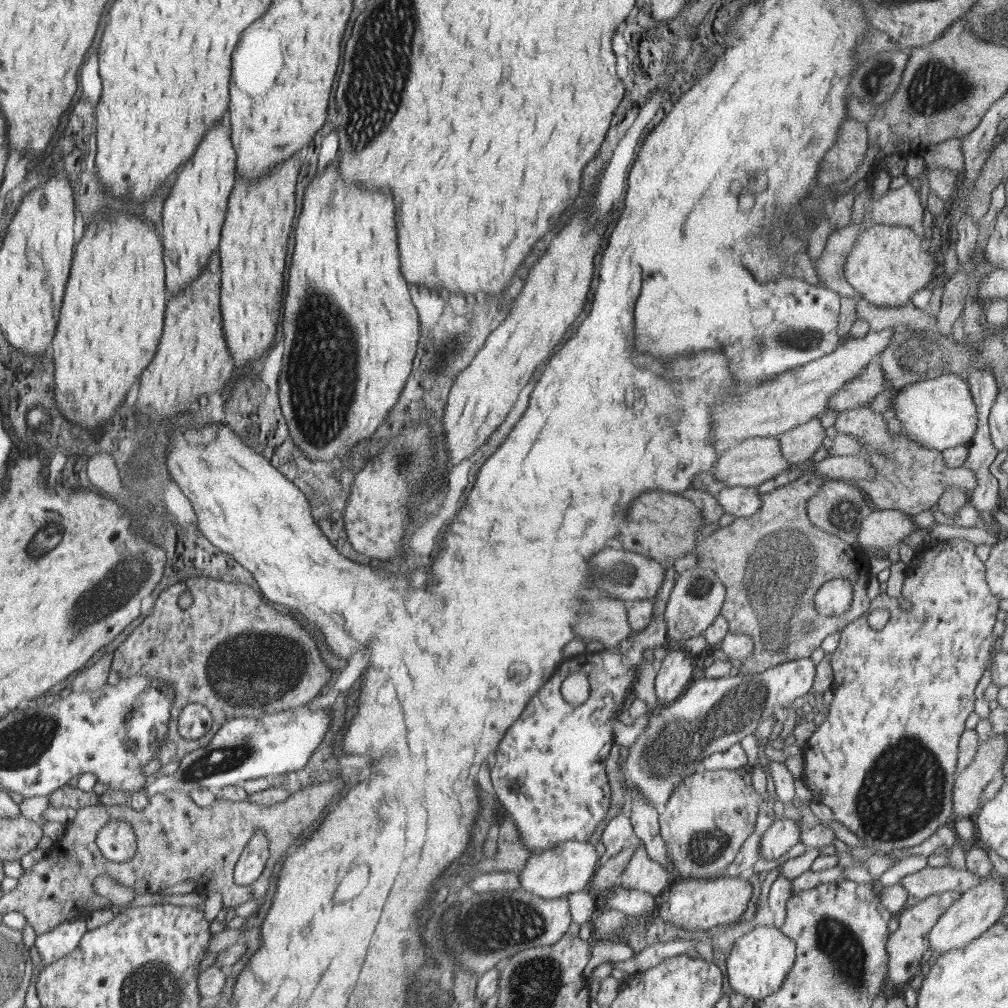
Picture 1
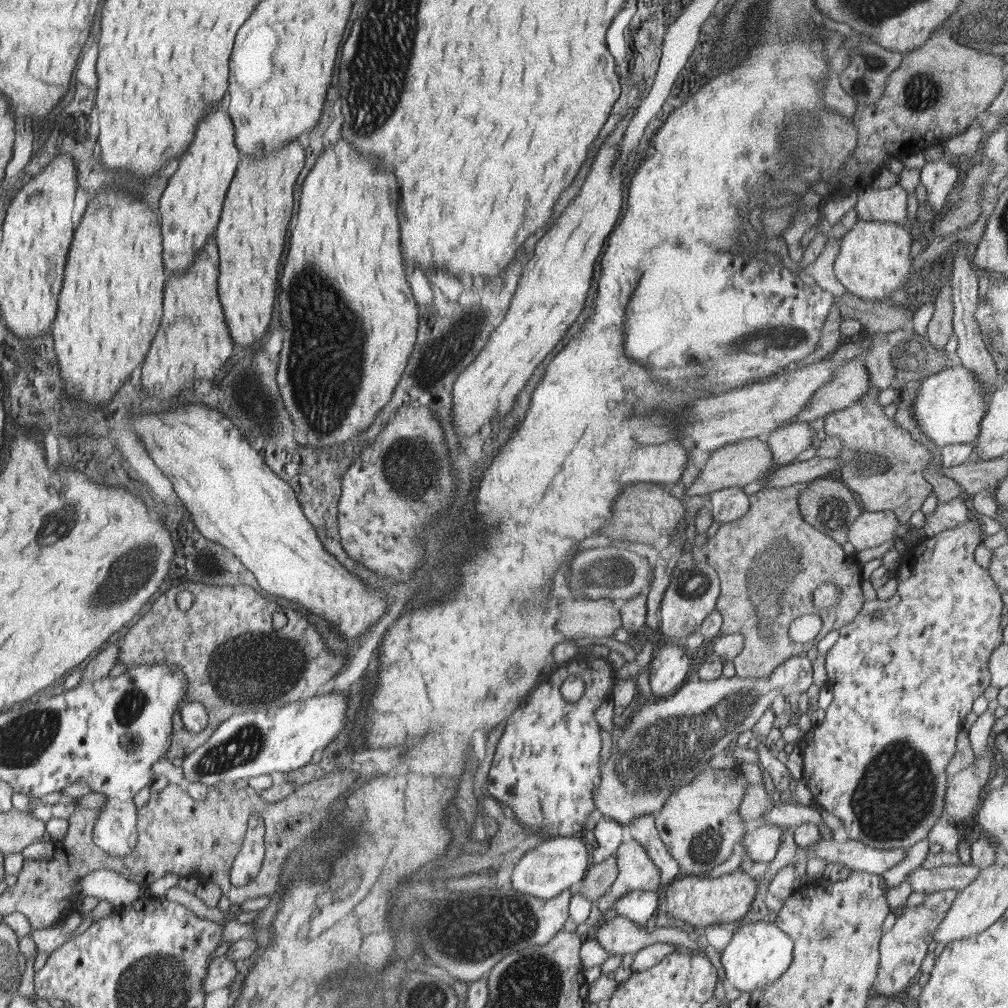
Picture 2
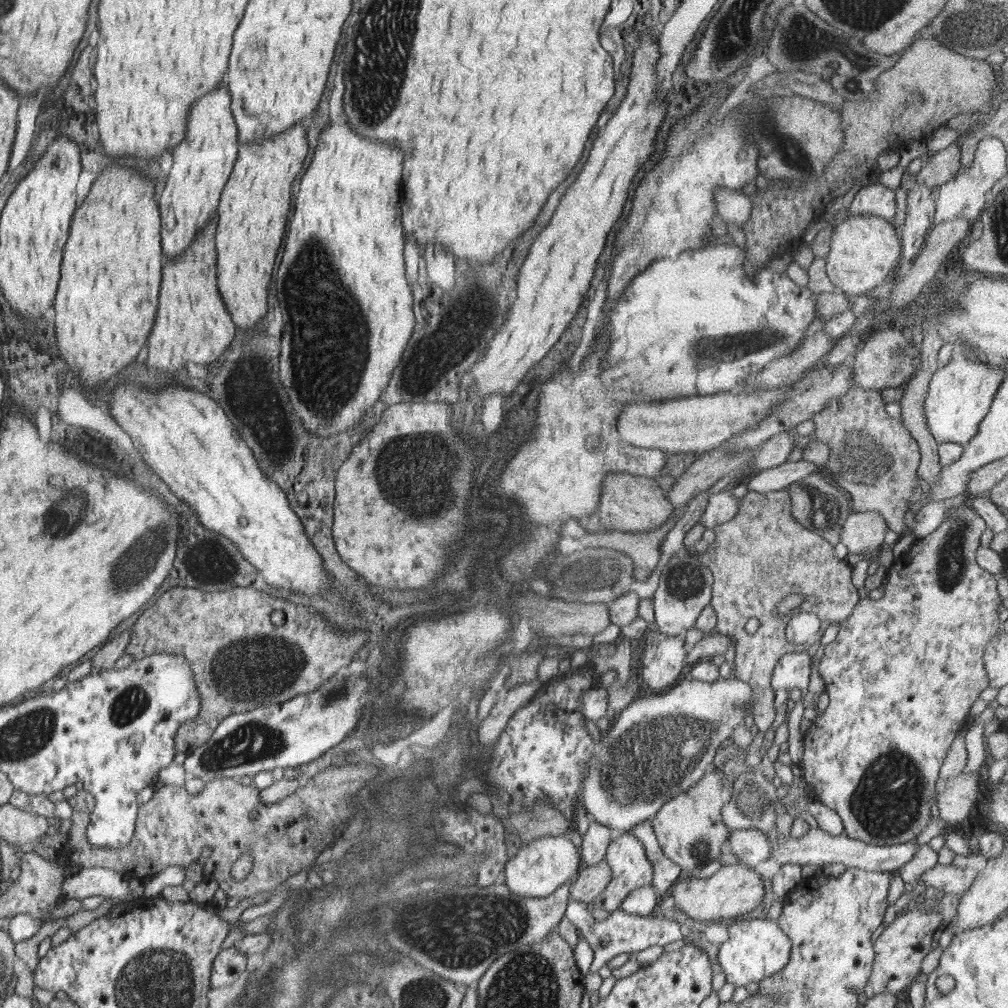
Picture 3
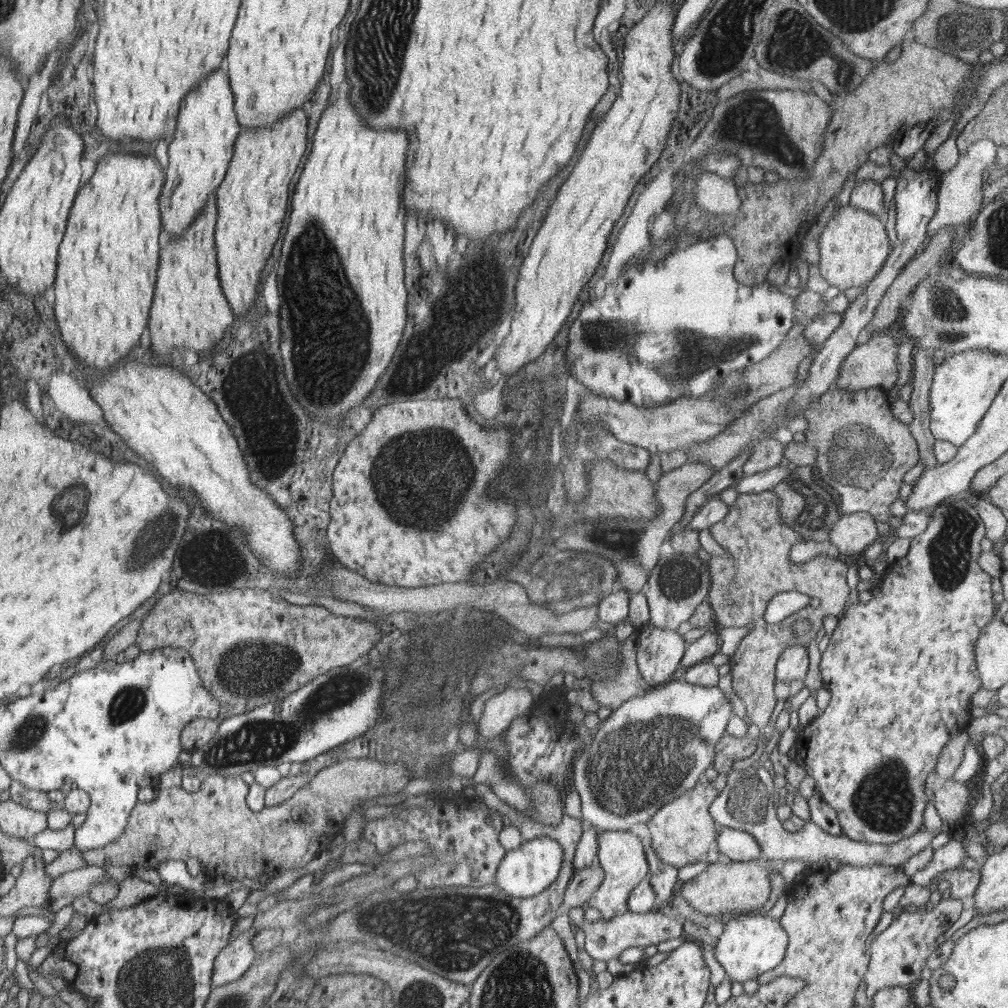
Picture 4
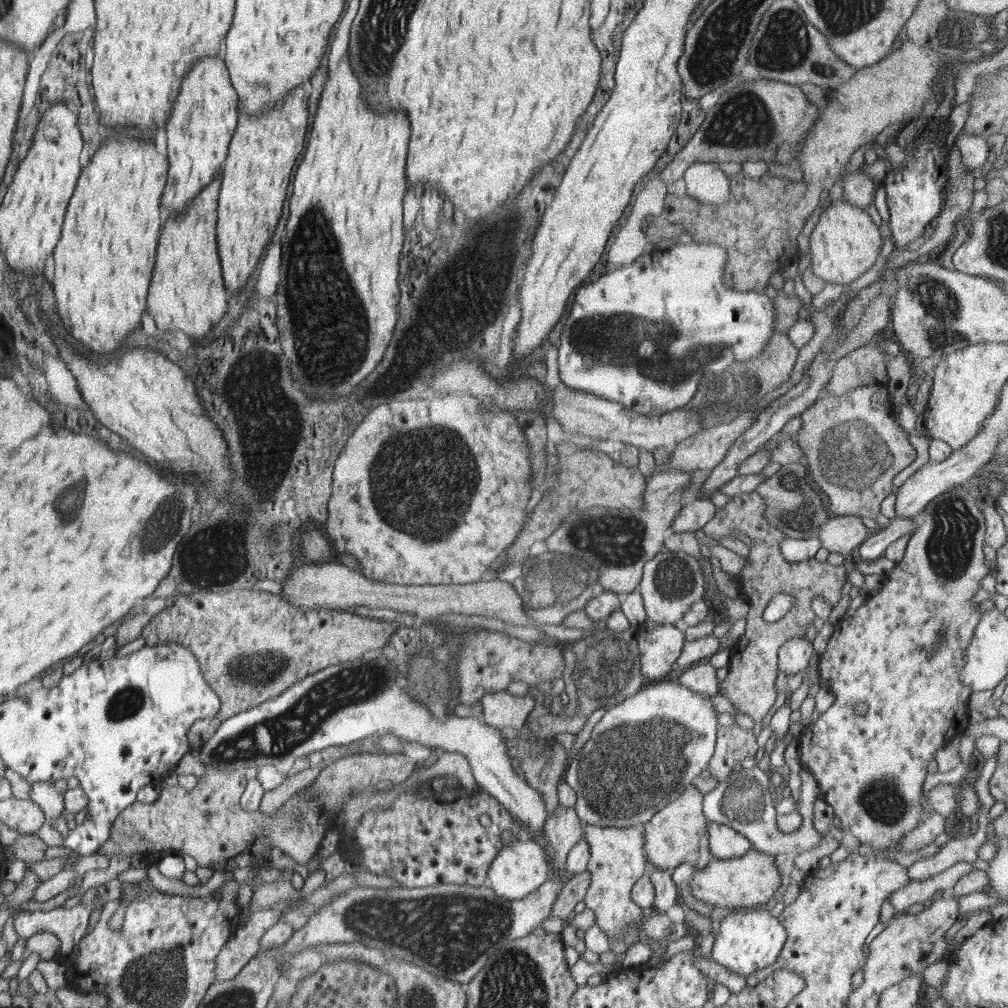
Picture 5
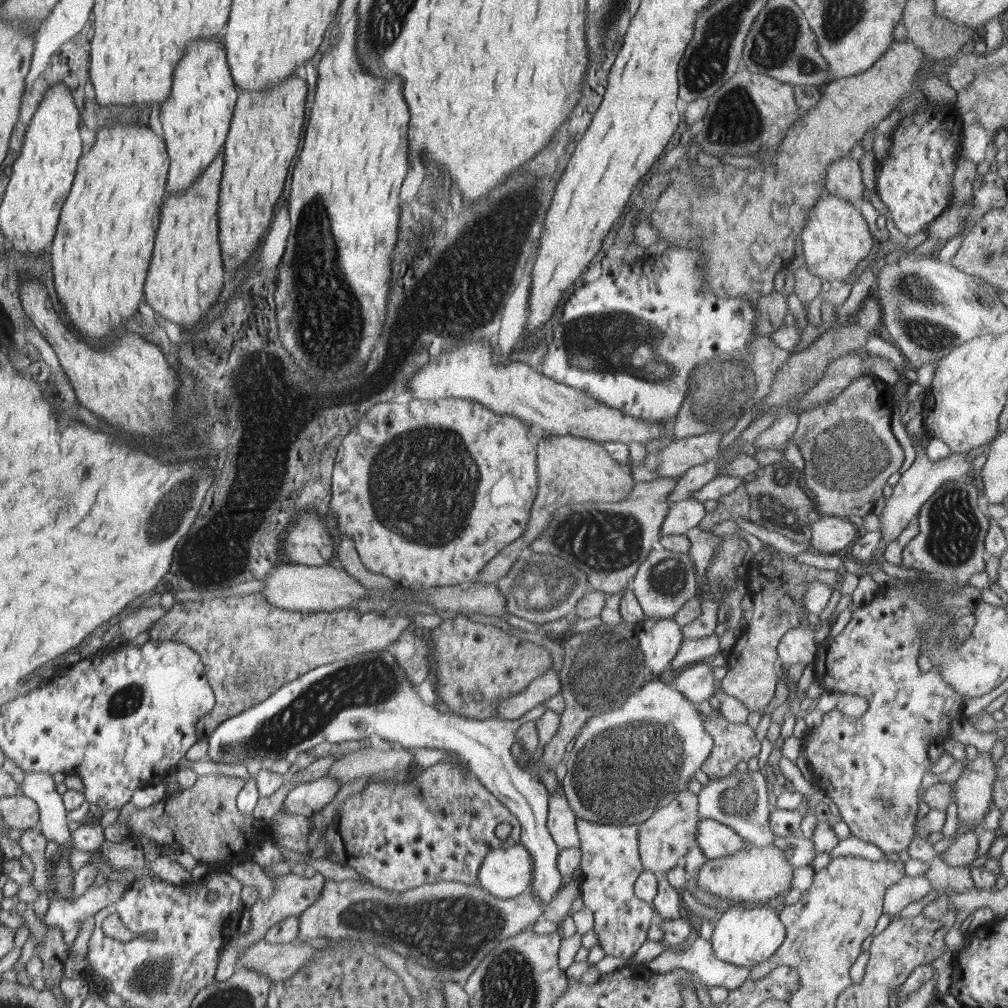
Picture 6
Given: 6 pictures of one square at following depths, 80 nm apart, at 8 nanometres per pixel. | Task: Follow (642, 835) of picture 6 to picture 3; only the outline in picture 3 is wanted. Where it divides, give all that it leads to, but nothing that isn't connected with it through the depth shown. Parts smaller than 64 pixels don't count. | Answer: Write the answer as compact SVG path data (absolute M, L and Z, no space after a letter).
M711 769L705 771L705 775L693 784L692 788L685 789L680 796L675 796L669 800L663 807L650 818L653 831L659 840L660 848L664 854L673 860L681 869L689 874L698 867L707 864L709 861L718 861L720 854L726 850L727 840L731 829L723 823L721 819L721 808L733 797L733 782L735 777L725 776L722 771L715 772Z

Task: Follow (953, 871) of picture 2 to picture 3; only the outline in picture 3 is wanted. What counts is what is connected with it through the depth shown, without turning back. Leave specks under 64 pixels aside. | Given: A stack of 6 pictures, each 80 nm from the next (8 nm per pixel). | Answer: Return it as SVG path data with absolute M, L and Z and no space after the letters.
M937 864L924 872L919 879L922 880L924 886L933 886L942 893L952 892L961 896L971 887L976 876L977 871L972 868L961 869L953 864Z

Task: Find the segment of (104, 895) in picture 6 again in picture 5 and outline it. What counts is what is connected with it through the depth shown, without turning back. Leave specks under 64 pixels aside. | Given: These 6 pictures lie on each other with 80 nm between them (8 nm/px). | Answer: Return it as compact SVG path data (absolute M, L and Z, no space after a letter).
M96 896L94 905L76 905L65 909L63 905L51 911L34 911L20 913L14 919L14 928L20 938L30 938L36 933L50 932L61 942L60 955L68 956L78 947L86 932L90 914L100 905Z

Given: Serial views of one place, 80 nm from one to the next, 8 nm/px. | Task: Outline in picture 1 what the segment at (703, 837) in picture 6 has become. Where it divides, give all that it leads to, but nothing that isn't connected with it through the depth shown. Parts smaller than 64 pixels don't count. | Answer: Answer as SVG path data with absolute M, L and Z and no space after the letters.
M777 819L762 835L760 854L774 860L786 854L792 846L801 842L801 824L792 819Z

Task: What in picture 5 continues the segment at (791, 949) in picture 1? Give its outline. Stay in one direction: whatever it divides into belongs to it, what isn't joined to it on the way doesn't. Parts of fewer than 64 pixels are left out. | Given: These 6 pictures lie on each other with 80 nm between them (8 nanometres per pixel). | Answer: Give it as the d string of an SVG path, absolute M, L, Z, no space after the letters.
M764 907L729 910L721 913L720 929L712 948L712 960L747 978L752 972L774 965L786 940L784 925Z

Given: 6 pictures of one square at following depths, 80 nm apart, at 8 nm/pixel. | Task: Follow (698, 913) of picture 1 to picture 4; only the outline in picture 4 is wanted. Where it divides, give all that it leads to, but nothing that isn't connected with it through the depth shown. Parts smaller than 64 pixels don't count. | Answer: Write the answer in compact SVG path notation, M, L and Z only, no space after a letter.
M719 860L710 863L707 870L679 884L680 894L687 904L694 910L712 916L726 918L730 915L747 914L756 912L766 904L770 895L770 873L758 863L757 860L734 861Z

